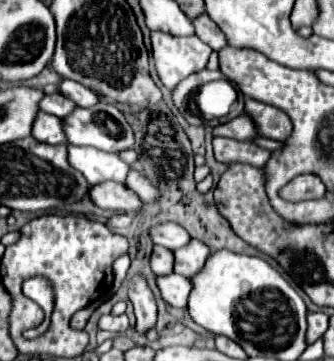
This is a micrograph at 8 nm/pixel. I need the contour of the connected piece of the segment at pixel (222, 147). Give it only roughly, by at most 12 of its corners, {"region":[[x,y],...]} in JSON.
{"region":[[213,138],[213,152],[223,164],[247,162],[261,168],[269,158],[247,140]]}

